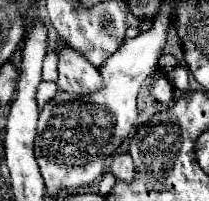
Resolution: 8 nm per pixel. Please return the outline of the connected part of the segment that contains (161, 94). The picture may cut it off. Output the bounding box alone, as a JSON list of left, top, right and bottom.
[152,77,174,103]

